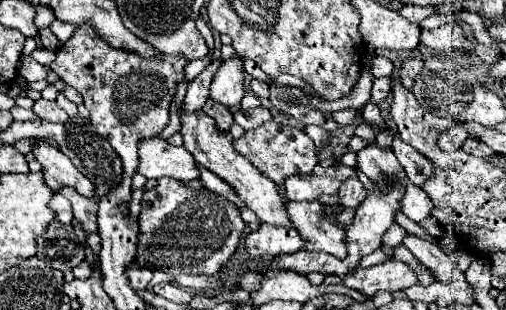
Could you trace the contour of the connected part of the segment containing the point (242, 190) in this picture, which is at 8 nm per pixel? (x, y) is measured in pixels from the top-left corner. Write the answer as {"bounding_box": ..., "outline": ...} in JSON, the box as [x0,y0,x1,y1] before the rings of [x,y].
{"bounding_box":[178,110,290,226],"outline":[[[178,110],[178,116],[180,116],[180,122],[184,122],[180,130],[180,134],[184,136],[184,148],[194,156],[198,164],[206,166],[208,170],[218,174],[222,180],[226,180],[236,190],[236,194],[248,204],[248,208],[256,212],[256,216],[262,222],[276,224],[276,226],[286,226],[290,222],[284,210],[284,204],[278,196],[278,186],[272,180],[268,180],[258,168],[254,168],[244,156],[234,152],[230,134],[220,134],[220,130],[216,130],[216,122],[212,122],[212,118],[208,118],[208,114],[204,114],[202,110],[196,110],[196,114],[180,114]]]}

